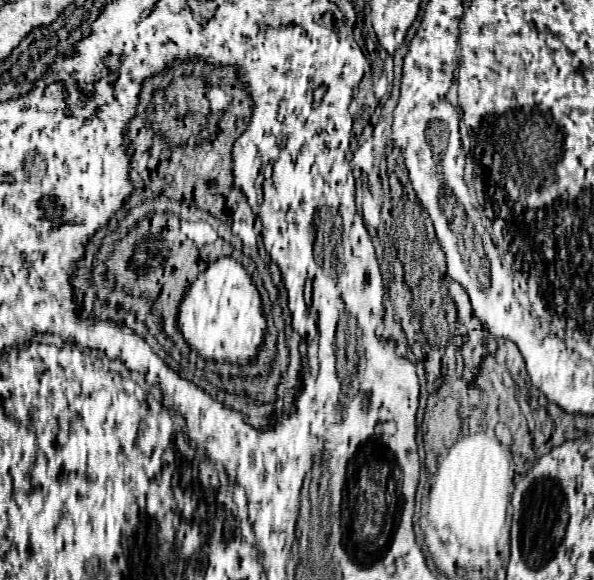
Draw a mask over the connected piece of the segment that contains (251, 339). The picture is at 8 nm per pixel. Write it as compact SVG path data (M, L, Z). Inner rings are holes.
M221 257L191 281L177 305L177 329L185 343L205 361L251 365L265 343L267 319L263 315L263 299L245 267Z

